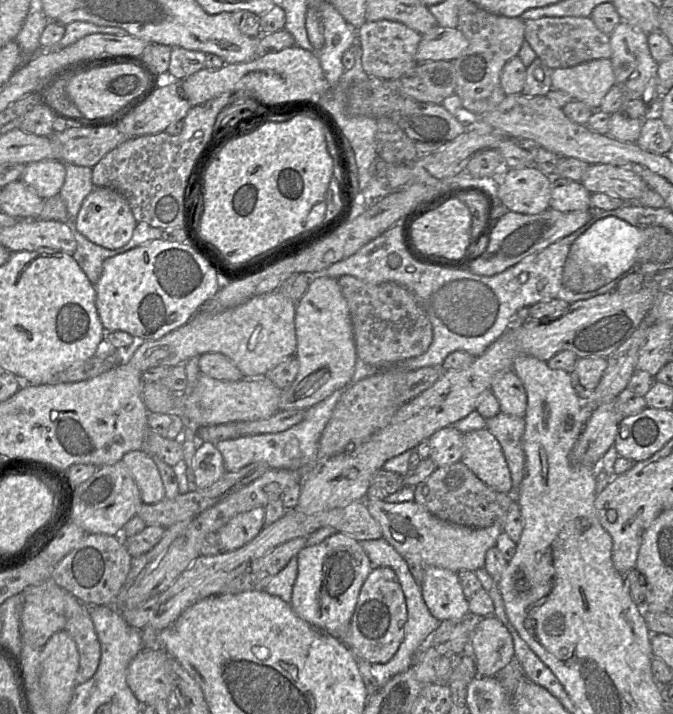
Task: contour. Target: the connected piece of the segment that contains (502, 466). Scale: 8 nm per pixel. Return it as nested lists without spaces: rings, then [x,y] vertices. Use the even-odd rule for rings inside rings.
[[[487,428],[464,434],[460,461],[487,486],[513,494],[512,478],[502,447]]]

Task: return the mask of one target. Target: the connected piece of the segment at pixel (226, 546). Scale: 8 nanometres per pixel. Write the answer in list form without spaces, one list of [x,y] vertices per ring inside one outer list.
[[[257,507],[234,516],[216,533],[221,552],[230,552],[252,541],[264,528],[265,507]]]

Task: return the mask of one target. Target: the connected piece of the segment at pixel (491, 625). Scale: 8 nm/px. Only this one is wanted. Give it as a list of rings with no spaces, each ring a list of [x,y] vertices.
[[[491,615],[479,619],[469,651],[475,659],[477,677],[489,677],[514,659],[514,642],[504,624]]]

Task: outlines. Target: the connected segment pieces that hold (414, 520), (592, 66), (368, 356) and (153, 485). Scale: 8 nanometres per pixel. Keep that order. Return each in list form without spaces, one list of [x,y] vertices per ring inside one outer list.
[[[364,500],[371,516],[378,522],[385,539],[404,558],[419,555],[425,566],[436,566],[458,573],[461,570],[477,571],[485,567],[487,551],[496,545],[503,531],[502,525],[487,528],[470,528],[441,520],[413,501],[387,503],[384,500]]]
[[[608,59],[588,61],[573,67],[553,69],[552,90],[569,94],[574,101],[598,110],[604,97],[615,84],[613,65]]]
[[[351,275],[338,279],[347,301],[354,331],[357,357],[385,369],[425,353],[433,340],[429,317],[415,294],[396,282],[370,284]]]
[[[133,450],[123,456],[122,462],[135,480],[143,503],[153,504],[165,498],[162,478],[151,455],[143,450]]]

